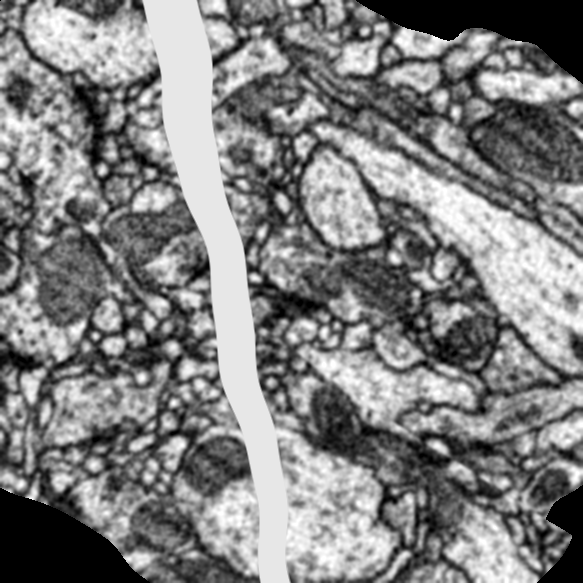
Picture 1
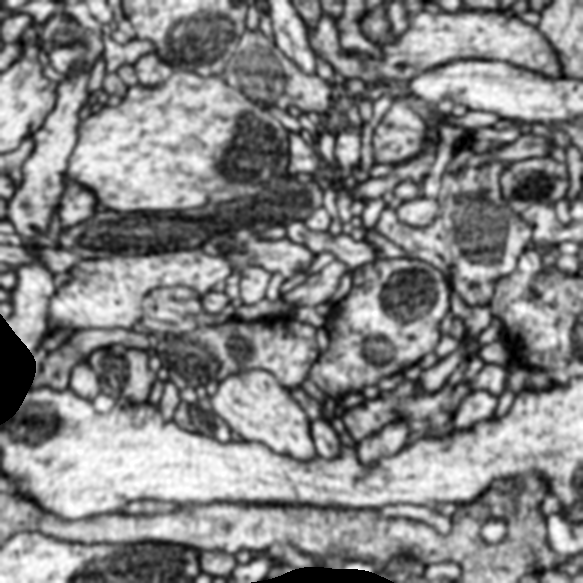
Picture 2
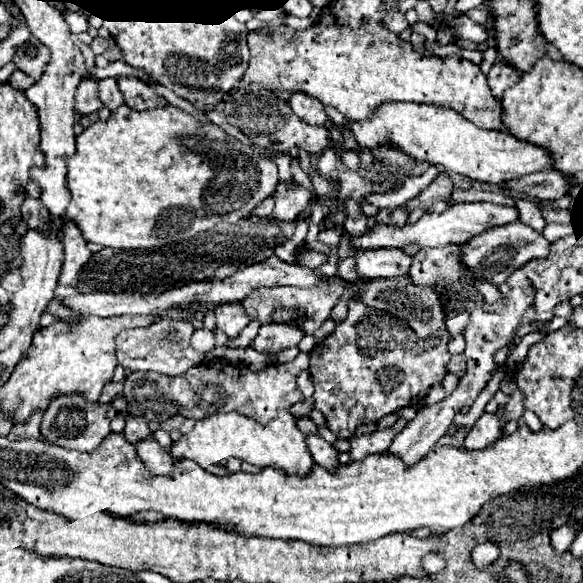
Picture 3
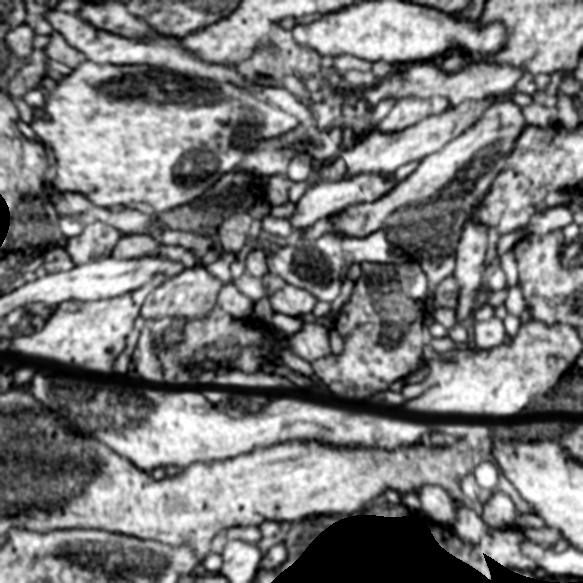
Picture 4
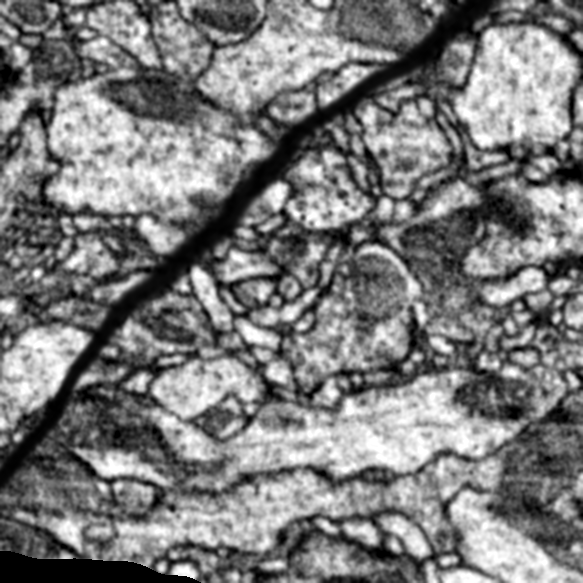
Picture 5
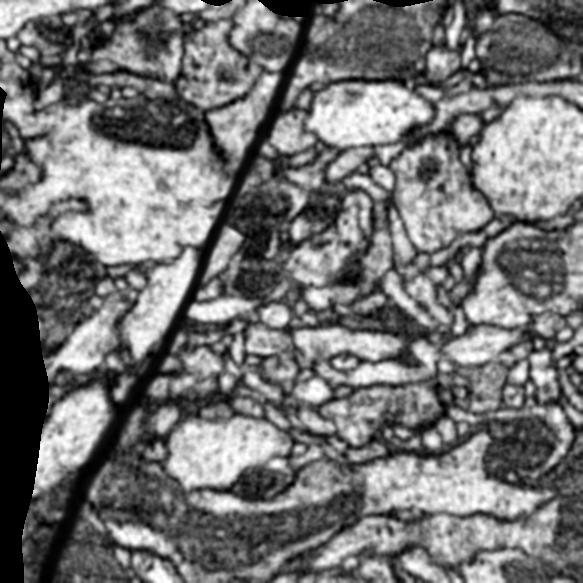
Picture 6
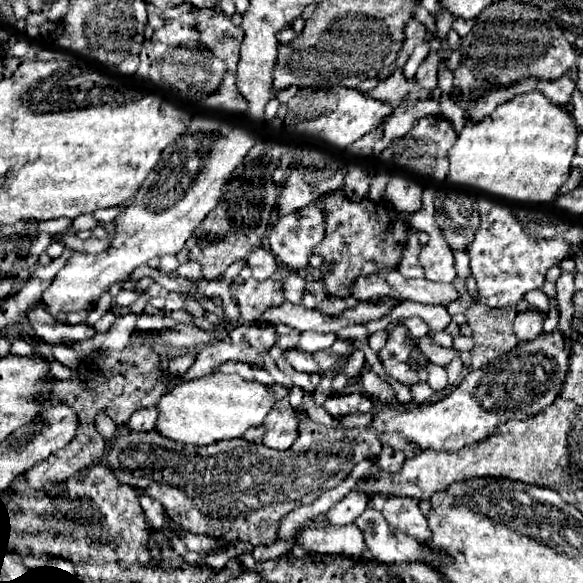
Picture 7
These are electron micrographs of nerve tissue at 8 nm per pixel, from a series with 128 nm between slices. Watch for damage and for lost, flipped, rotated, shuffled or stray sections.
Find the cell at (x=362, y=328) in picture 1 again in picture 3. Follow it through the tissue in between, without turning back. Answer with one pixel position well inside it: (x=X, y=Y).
(x=204, y=340)

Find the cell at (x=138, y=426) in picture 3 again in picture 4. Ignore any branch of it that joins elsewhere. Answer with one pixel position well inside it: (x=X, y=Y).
(x=145, y=364)

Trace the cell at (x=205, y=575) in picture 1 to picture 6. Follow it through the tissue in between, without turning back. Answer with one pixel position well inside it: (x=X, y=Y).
(x=260, y=34)

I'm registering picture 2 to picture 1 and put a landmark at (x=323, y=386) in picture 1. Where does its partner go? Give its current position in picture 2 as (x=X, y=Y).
(x=241, y=255)

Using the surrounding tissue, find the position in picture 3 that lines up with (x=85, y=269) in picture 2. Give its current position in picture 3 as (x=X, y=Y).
(x=74, y=312)

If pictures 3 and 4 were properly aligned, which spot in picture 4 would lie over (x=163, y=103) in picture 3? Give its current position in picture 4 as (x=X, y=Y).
(x=145, y=56)

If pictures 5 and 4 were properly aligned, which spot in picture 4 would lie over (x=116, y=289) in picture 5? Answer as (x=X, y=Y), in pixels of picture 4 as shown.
(x=112, y=276)

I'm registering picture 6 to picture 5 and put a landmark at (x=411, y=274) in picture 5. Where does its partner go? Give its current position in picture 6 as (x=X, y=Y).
(x=431, y=325)

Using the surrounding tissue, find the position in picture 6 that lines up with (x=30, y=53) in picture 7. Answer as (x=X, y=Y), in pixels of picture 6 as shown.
(x=58, y=85)

